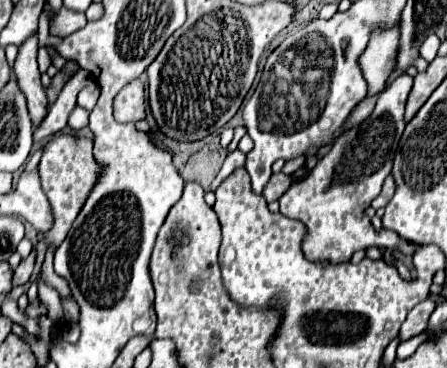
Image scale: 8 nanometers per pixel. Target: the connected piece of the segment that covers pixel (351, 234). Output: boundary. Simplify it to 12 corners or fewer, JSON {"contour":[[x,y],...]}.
{"contour":[[399,75],[359,127],[279,199],[311,261],[377,245],[365,209],[391,173],[413,87]]}

